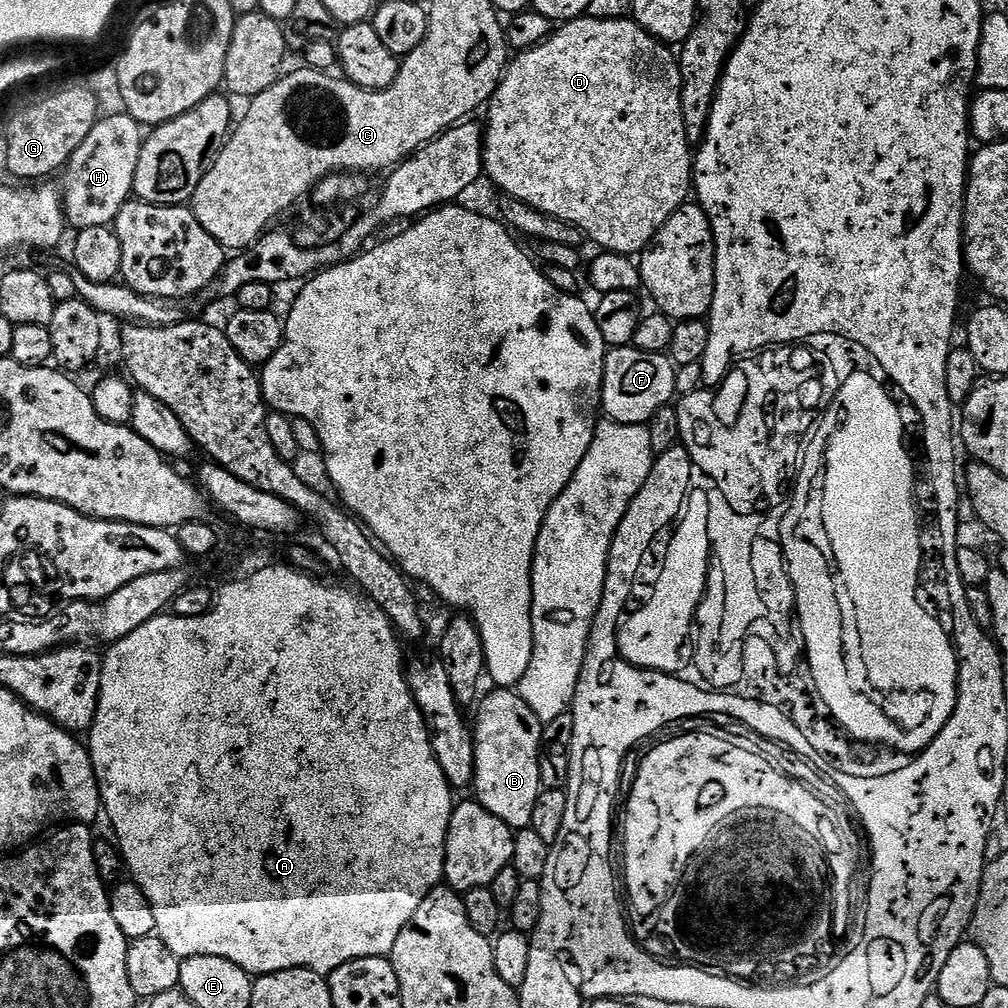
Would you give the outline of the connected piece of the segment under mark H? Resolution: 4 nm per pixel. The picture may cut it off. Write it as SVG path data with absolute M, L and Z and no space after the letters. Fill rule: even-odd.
M101 115L90 134L86 134L86 142L74 150L63 169L64 218L71 227L73 224L73 229L115 225L118 210L122 210L132 196L134 170L138 170L146 132L133 116L119 115Z

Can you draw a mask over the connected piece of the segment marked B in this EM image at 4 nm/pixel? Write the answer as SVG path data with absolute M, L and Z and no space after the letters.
M492 690L492 693L482 700L479 701L480 709L476 712L476 724L474 720L472 728L474 799L483 808L490 810L494 818L506 822L508 828L527 828L534 818L534 802L538 802L542 791L542 721L532 713L527 702L515 691Z

